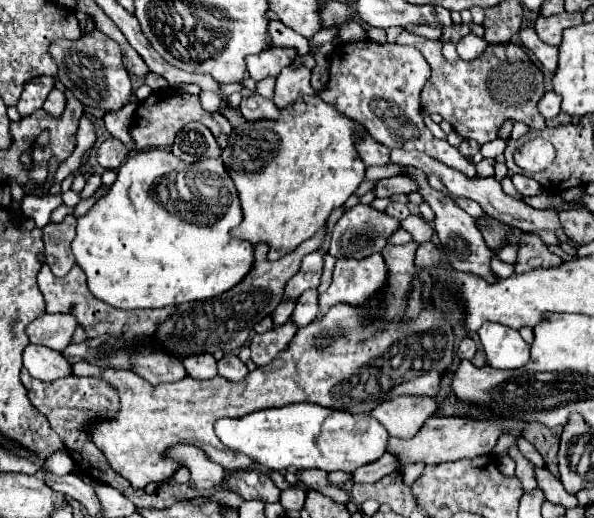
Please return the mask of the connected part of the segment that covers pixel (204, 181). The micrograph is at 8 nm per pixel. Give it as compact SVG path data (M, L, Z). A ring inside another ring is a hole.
M147 149L143 153L137 153L137 155L129 157L121 165L121 169L117 173L117 181L111 185L107 195L101 197L91 207L91 211L87 215L77 219L77 235L71 243L71 249L73 249L77 265L87 275L89 291L97 299L101 299L101 301L105 301L105 303L109 303L117 309L149 309L149 307L153 309L153 307L165 307L165 305L179 305L179 303L187 303L187 301L203 301L203 299L209 299L209 297L215 297L215 295L221 295L221 293L229 291L253 267L253 249L255 249L253 243L231 237L231 229L235 229L241 223L241 219L243 219L243 213L241 213L241 203L239 203L239 197L237 197L237 189L235 189L235 185L233 185L233 181L231 181L231 177L229 177L221 159L205 159L205 161L197 161L197 163L187 163L187 161L181 161L179 157L175 157L169 151Z

